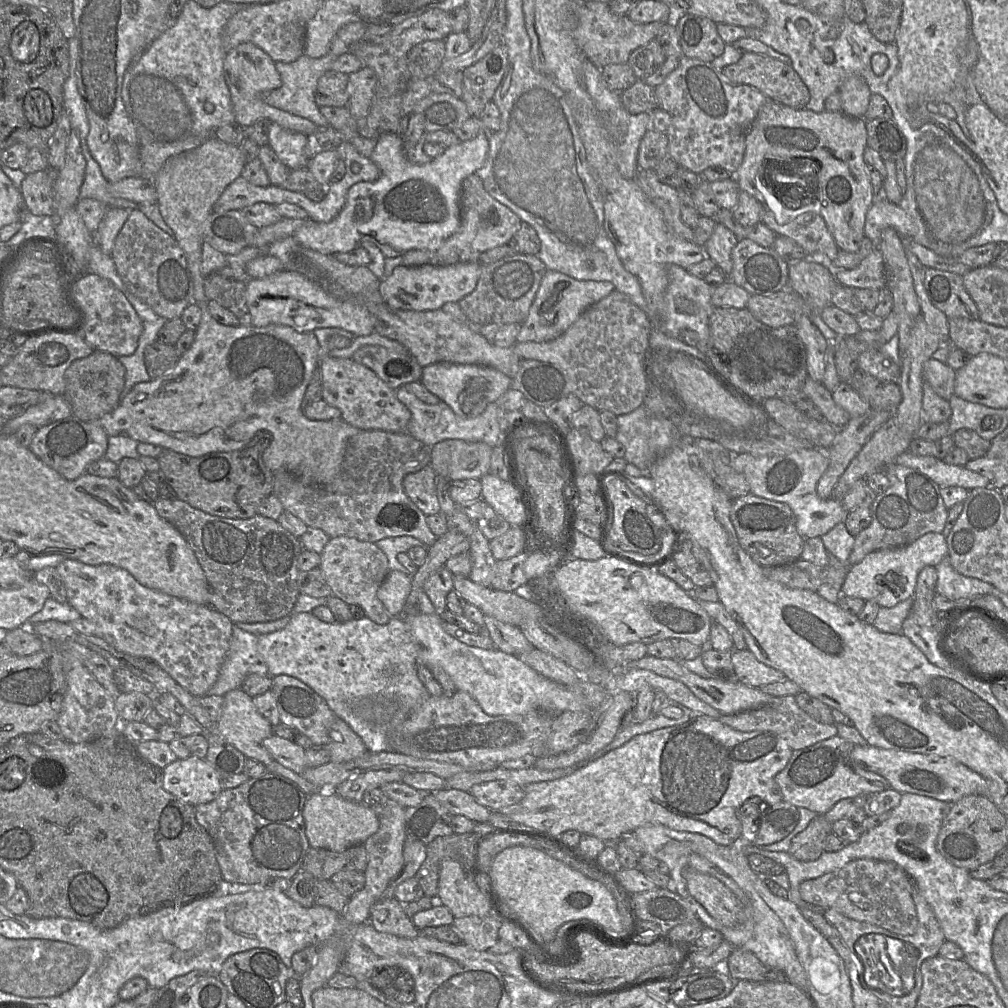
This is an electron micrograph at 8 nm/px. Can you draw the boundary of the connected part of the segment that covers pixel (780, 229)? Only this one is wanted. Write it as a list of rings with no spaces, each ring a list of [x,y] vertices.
[[[763,206],[762,223],[777,236],[785,236],[794,240],[811,259],[819,259],[823,263],[831,264],[840,250],[824,219],[815,211],[803,213],[788,223],[779,223],[776,214]]]

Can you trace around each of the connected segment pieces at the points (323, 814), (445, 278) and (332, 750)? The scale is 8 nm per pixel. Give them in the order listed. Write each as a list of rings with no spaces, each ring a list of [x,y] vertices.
[[[321,790],[308,796],[303,810],[306,836],[313,848],[342,852],[352,846],[363,844],[377,832],[379,821],[371,807],[353,802],[337,795],[333,790]]]
[[[479,262],[447,266],[397,266],[391,275],[380,279],[379,291],[385,303],[397,310],[429,311],[447,302],[459,302],[476,287],[481,273]]]
[[[338,717],[329,728],[329,741],[324,747],[330,753],[330,762],[335,763],[347,762],[368,752],[361,737]]]

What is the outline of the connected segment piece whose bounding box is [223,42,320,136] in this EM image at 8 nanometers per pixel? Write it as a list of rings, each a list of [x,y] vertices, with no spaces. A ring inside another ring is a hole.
[[[241,43],[227,52],[224,58],[223,69],[224,78],[231,95],[235,123],[239,126],[245,129],[260,119],[269,119],[287,130],[300,132],[307,136],[320,128],[306,118],[270,106],[261,99],[263,92],[280,88],[282,81],[275,68],[275,62],[266,52],[253,43]]]

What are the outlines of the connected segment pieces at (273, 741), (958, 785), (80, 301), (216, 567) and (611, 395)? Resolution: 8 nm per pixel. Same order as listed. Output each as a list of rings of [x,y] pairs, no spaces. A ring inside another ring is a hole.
[[[271,735],[263,741],[266,750],[274,760],[298,774],[308,768],[305,758],[305,749],[290,740]]]
[[[867,744],[854,745],[850,759],[854,765],[884,777],[889,786],[900,793],[913,793],[950,803],[967,795],[987,794],[986,779],[952,757],[884,749]]]
[[[88,272],[70,283],[68,296],[77,314],[73,334],[80,336],[95,350],[108,352],[115,357],[129,356],[135,352],[143,331],[142,322],[125,295],[110,280]]]
[[[178,498],[153,501],[158,515],[184,537],[201,566],[210,589],[209,606],[233,623],[271,622],[291,615],[300,591],[297,560],[304,550],[297,538],[274,519],[256,514],[248,519],[218,517]]]
[[[618,290],[584,310],[578,319],[559,337],[546,342],[516,342],[513,346],[520,358],[520,368],[512,379],[511,388],[519,390],[531,402],[547,407],[561,398],[574,394],[584,405],[615,415],[628,414],[643,405],[649,391],[645,372],[652,323],[646,312],[631,298]]]

